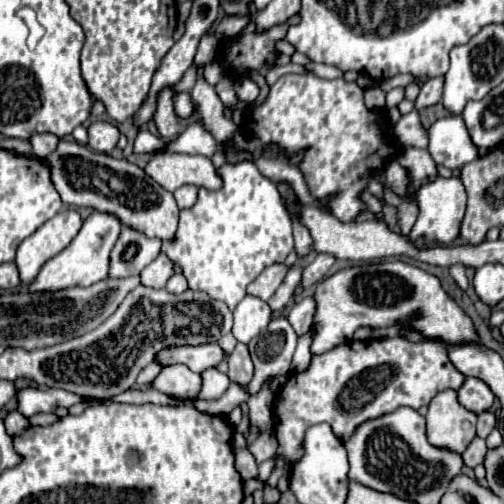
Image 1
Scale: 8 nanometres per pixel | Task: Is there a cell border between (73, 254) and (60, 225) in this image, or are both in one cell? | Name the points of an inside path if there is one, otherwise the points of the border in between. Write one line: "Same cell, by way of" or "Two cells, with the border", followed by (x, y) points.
Two cells, with the border (39, 274), (47, 260), (50, 260), (53, 256), (59, 254), (61, 250), (69, 246), (71, 240), (79, 233), (83, 220)

